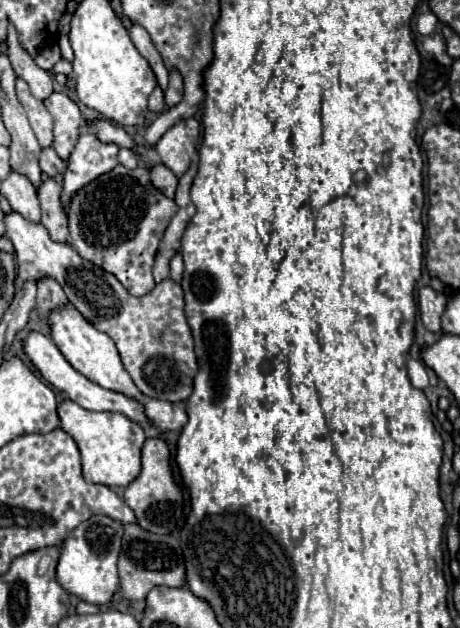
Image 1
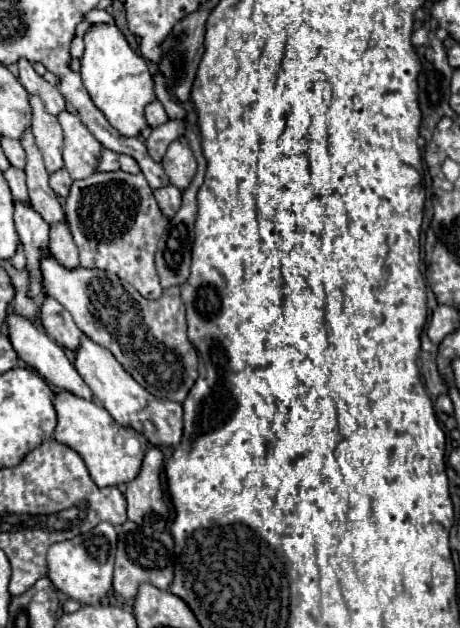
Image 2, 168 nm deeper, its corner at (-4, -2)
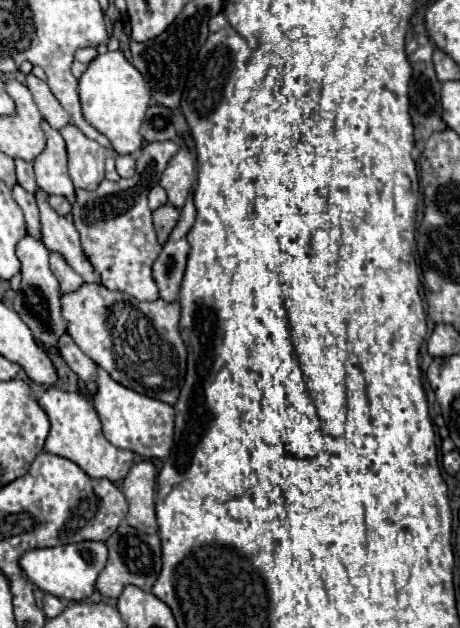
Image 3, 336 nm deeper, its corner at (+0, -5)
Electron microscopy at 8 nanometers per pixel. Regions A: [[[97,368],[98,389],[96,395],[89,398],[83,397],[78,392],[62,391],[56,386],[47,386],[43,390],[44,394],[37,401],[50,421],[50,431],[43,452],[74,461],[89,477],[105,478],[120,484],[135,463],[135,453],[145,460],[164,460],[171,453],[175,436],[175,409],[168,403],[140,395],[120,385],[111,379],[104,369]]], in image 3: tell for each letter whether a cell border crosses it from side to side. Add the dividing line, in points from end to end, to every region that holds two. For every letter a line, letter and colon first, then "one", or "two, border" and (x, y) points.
A: two, border (90, 397), (90, 403), (99, 417), (103, 434), (116, 446), (129, 449), (134, 453)

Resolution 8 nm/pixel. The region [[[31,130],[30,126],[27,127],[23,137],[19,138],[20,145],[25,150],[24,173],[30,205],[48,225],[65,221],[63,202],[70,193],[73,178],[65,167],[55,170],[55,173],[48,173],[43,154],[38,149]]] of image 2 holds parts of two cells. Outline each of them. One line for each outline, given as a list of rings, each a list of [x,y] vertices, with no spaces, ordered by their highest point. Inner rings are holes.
[[[30,126],[27,127],[23,137],[19,138],[20,145],[25,150],[24,173],[30,205],[48,225],[65,221],[63,202],[49,186],[49,173],[44,165],[43,154],[38,149],[31,130]]]
[[[65,167],[55,170],[55,173],[49,173],[49,186],[52,187],[54,193],[59,196],[62,202],[70,193],[70,187],[72,186],[73,178]]]

